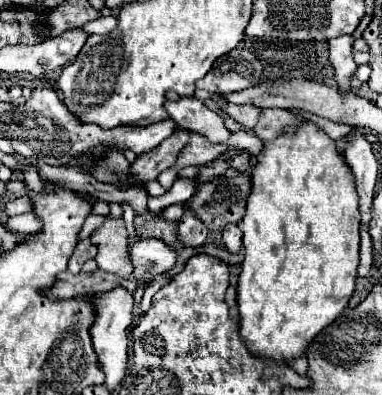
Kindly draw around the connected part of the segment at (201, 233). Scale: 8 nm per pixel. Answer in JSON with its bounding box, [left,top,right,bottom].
[179,207,207,247]

